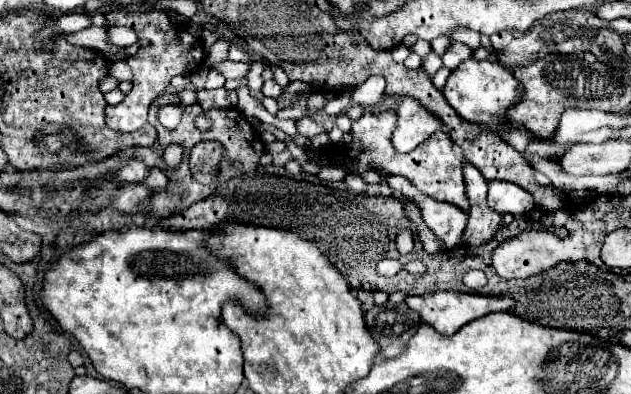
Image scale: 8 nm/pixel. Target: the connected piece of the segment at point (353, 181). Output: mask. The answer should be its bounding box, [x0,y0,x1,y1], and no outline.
[344,173,366,194]

